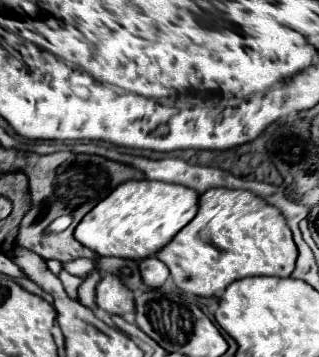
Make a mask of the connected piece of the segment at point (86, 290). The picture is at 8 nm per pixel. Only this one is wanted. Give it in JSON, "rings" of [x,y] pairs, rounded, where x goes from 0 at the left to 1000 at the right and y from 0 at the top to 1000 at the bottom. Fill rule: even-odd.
{"rings":[[[310,751],[298,762],[285,762],[260,790],[254,790],[254,807],[248,807],[248,846],[273,863],[304,863],[298,857],[298,801],[310,790],[317,768],[310,768]]]}

